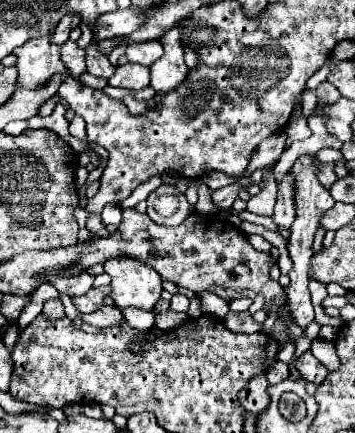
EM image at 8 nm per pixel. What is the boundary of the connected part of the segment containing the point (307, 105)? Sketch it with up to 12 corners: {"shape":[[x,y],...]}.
{"shape":[[314,90],[302,92],[302,112],[310,117],[318,99]]}

